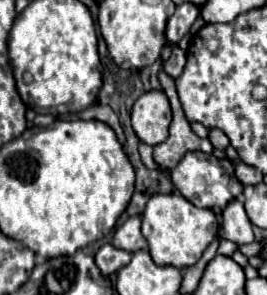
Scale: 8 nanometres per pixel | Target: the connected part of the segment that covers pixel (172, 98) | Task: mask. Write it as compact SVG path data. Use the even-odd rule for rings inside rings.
M161 64L161 70L159 70L159 82L161 82L163 92L167 94L167 98L169 98L169 102L171 102L173 120L171 120L171 126L169 126L169 138L153 148L153 160L155 160L165 172L171 172L171 170L179 164L179 160L185 156L185 152L201 150L201 152L211 154L213 146L211 146L209 140L199 138L199 136L191 130L191 124L187 122L187 118L185 118L185 114L183 114L183 108L181 108L181 102L179 102L179 98L177 98L175 80L165 74L163 64Z

